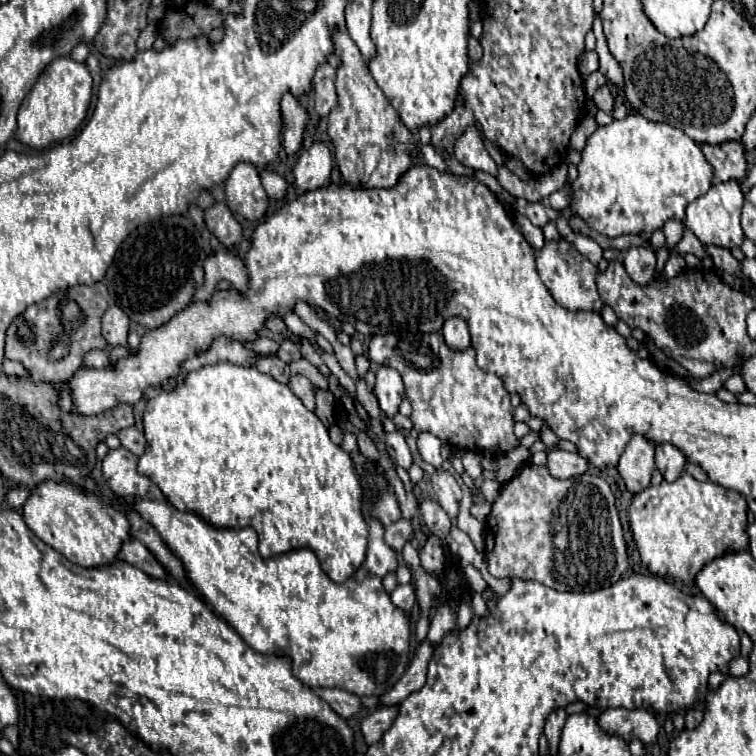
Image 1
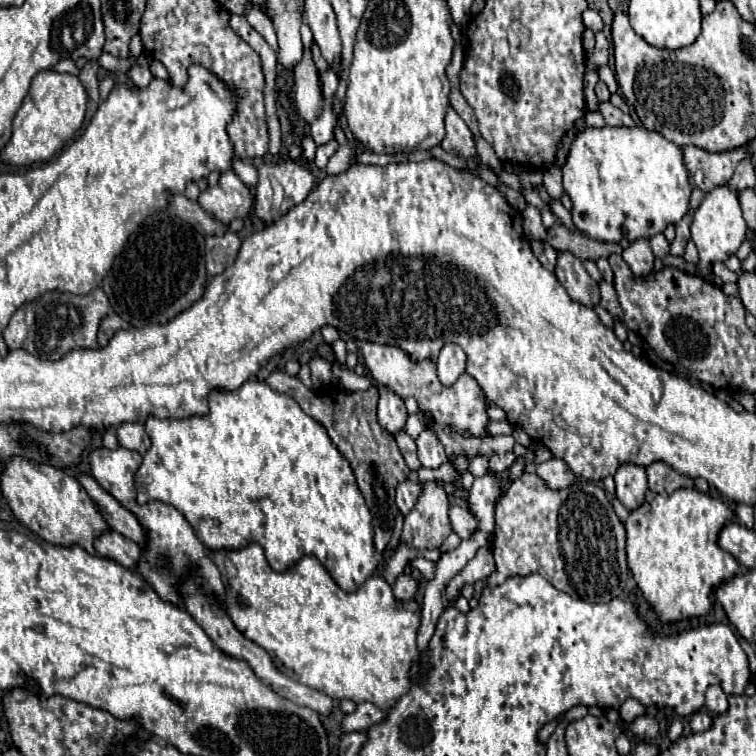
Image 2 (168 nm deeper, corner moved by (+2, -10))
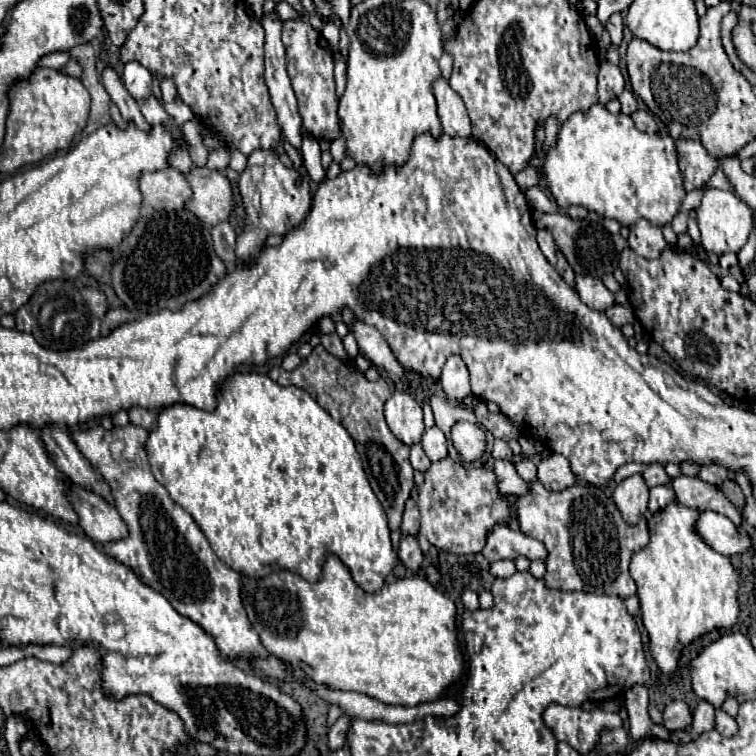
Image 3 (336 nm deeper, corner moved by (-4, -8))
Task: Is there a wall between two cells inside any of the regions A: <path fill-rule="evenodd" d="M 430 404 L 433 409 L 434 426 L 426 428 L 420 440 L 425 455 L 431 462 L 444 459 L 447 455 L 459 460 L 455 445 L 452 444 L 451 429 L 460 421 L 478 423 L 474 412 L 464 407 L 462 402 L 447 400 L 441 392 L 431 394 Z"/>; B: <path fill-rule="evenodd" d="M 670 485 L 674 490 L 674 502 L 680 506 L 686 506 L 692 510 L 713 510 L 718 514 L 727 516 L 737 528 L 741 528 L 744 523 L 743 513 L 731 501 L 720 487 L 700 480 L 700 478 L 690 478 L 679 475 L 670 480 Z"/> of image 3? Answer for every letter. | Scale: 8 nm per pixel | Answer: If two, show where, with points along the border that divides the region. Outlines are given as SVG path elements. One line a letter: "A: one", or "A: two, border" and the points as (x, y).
A: two, border (434, 426), (447, 438), (448, 454)
B: one

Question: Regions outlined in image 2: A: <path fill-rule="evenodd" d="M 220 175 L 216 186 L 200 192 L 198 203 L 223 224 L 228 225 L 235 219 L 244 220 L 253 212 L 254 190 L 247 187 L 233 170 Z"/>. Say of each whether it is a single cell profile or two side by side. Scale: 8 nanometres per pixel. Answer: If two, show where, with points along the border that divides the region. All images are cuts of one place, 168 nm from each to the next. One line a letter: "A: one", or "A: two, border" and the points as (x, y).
A: one

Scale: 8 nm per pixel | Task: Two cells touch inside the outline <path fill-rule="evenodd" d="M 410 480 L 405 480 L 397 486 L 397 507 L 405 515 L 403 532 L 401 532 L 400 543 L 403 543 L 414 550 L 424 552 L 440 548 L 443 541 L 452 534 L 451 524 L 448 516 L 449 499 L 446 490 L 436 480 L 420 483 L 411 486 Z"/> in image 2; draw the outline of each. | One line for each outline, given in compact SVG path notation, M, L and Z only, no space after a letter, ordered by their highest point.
M405 480L397 486L397 507L403 515L409 514L420 494L422 494L422 483L417 481L417 484L411 486L410 480Z
M436 480L422 483L422 494L415 507L404 516L400 543L419 552L440 548L447 536L452 534L447 495Z

